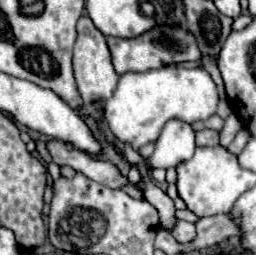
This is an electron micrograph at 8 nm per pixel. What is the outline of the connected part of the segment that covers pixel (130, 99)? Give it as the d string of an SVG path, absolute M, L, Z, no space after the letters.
M171 66L137 74L123 74L103 110L113 136L119 142L129 142L137 150L149 142L155 142L163 126L177 116L175 112L179 112L179 120L191 124L195 120L207 120L209 116L213 116L217 112L217 102L217 86L207 70Z

